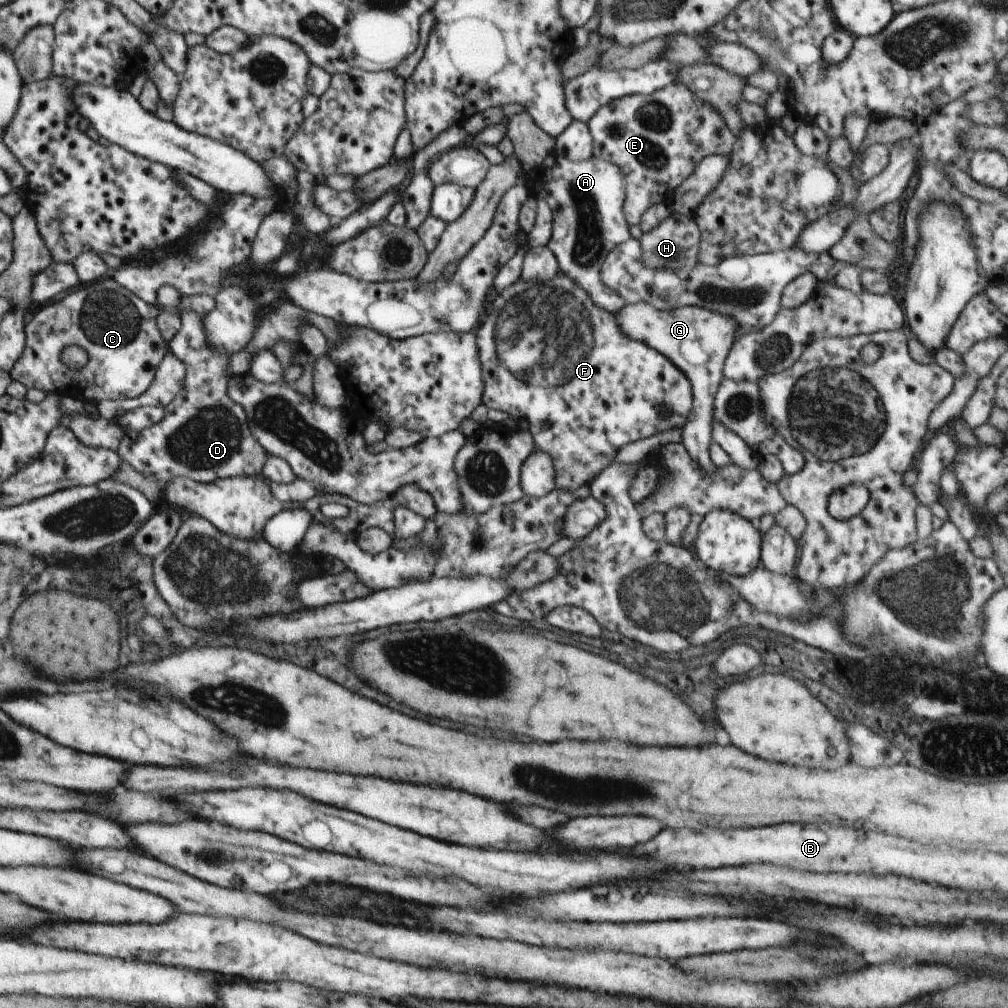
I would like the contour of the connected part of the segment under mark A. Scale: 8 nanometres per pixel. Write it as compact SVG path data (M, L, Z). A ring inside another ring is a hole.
M554 153L548 154L544 158L539 169L544 174L542 196L554 212L552 236L547 246L555 254L559 270L590 295L592 304L615 315L625 305L625 302L619 294L610 290L601 281L601 266L606 260L607 254L610 254L615 246L631 238L630 227L628 227L629 224L623 213L623 204L626 200L626 176L614 163L596 157L585 161L573 161L566 157L559 159ZM560 217L566 219L568 226L561 226Z

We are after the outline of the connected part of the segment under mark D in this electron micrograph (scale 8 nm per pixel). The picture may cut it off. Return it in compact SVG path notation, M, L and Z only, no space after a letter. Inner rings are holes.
M196 311L180 313L181 327L168 342L169 352L179 358L185 366L185 382L181 393L164 409L164 416L160 422L150 428L136 431L125 431L117 453L124 462L128 462L136 472L144 476L152 476L162 485L176 477L189 478L203 483L211 483L224 477L256 477L266 464L268 453L253 437L245 410L235 403L228 394L229 356L213 349L207 344L203 318Z

